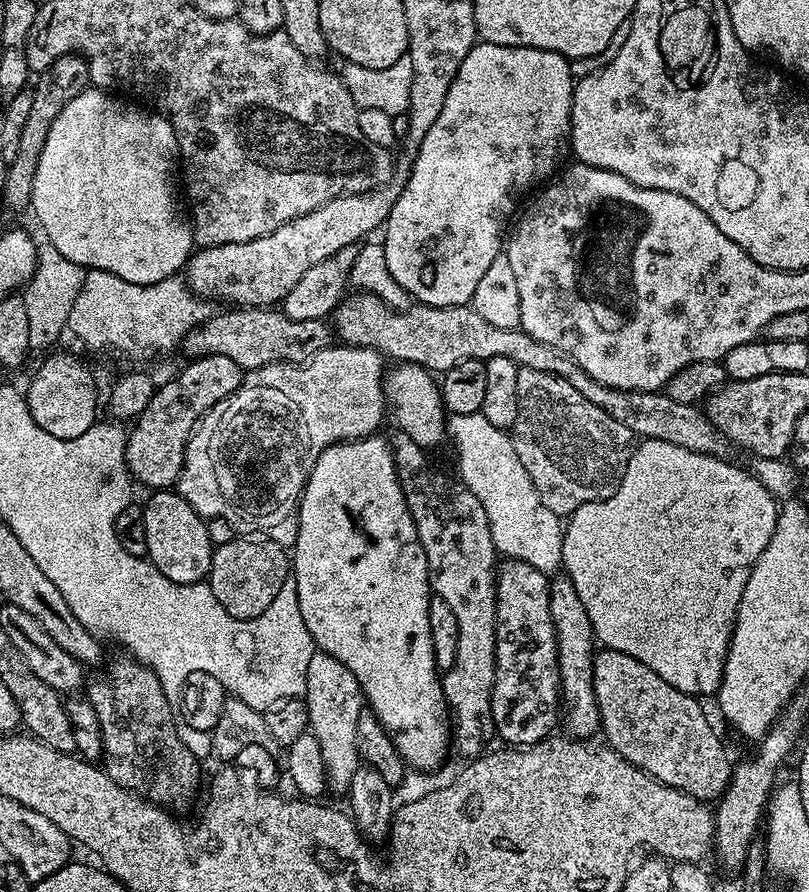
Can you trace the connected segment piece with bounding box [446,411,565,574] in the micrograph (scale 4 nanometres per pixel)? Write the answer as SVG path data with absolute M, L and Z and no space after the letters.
M480 411L449 415L446 432L450 440L456 443L459 479L482 504L486 522L490 522L490 534L497 553L511 560L526 562L539 572L555 573L562 564L560 555L565 525L561 517L556 516L554 510L549 510L542 498L538 498L538 490L534 490L534 482L530 482L526 466L522 466L518 450L514 450L511 435L505 429L486 422Z

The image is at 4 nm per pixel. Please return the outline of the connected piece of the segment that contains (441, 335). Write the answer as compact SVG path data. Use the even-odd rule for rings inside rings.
M360 290L354 295L357 296L345 295L330 316L335 335L339 339L341 336L345 345L375 348L381 354L392 355L393 361L417 364L433 374L442 374L450 370L450 366L458 366L458 362L467 360L510 358L510 362L519 364L521 368L542 370L570 382L570 386L574 386L582 398L590 398L590 402L594 402L594 406L602 406L610 418L618 418L622 426L632 431L633 437L670 442L691 452L716 456L719 460L729 459L730 445L727 438L713 427L696 404L674 402L674 398L660 390L631 392L596 382L565 352L559 352L554 346L546 346L546 342L538 342L538 338L530 338L530 334L520 328L502 330L502 326L484 321L471 306L413 303L404 311L396 311L372 292Z

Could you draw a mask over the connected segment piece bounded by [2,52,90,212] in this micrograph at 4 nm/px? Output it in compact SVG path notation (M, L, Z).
M71 52L50 62L47 70L39 73L35 80L31 85L34 102L30 106L30 114L26 117L26 123L22 126L22 138L19 139L20 149L12 160L7 161L8 173L2 182L4 204L12 212L20 212L31 205L38 158L42 154L42 146L46 146L46 134L50 134L50 126L54 118L58 118L58 114L66 110L68 103L74 102L74 98L78 98L78 94L82 94L89 87L88 62L83 56Z

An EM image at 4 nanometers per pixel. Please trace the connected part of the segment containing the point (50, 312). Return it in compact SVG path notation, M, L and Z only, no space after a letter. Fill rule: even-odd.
M43 243L38 250L35 272L24 288L27 325L29 326L29 347L44 348L54 343L67 327L71 307L82 288L85 269L76 262L71 262L65 255L59 254L56 247Z

